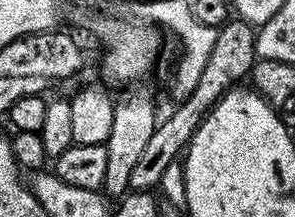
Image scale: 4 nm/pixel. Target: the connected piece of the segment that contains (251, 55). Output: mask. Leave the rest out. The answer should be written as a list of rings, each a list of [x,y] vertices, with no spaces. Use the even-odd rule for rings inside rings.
[[[240,17],[230,18],[221,24],[215,47],[207,60],[207,65],[200,74],[199,83],[189,98],[180,104],[178,111],[173,111],[165,120],[163,118],[156,124],[151,139],[144,146],[143,153],[140,154],[139,161],[132,170],[129,191],[153,191],[161,183],[161,178],[169,171],[169,166],[173,162],[178,162],[179,156],[188,148],[193,139],[193,134],[197,132],[197,126],[205,118],[210,109],[221,100],[221,98],[233,90],[242,82],[241,79],[250,74],[253,65],[258,60],[257,57],[257,31],[255,27],[242,20]]]

